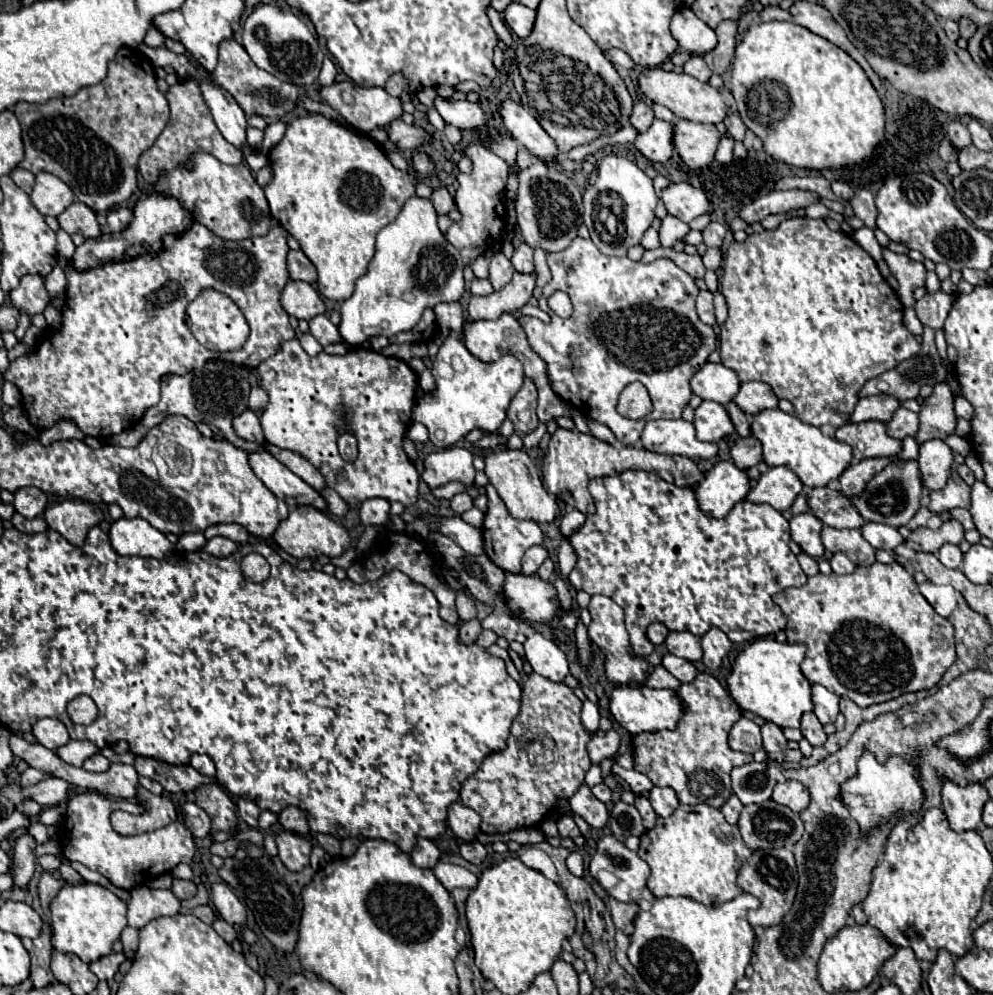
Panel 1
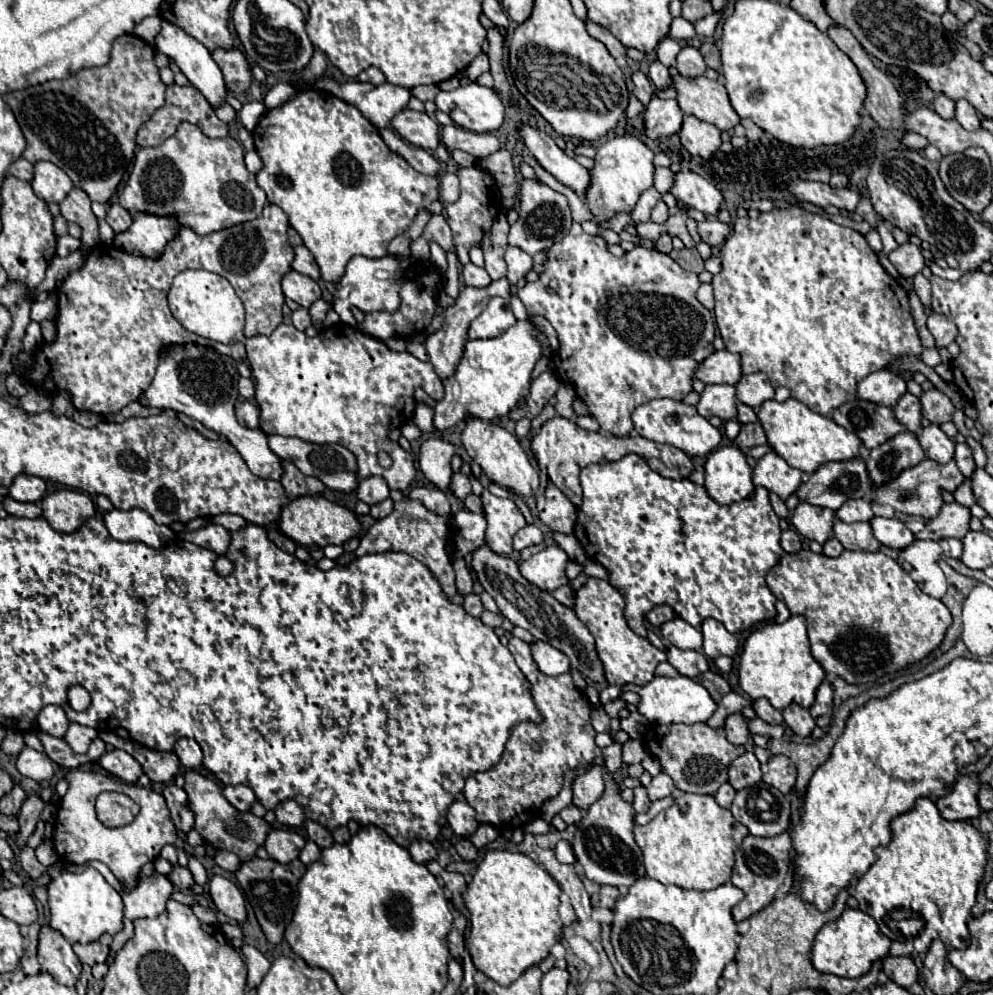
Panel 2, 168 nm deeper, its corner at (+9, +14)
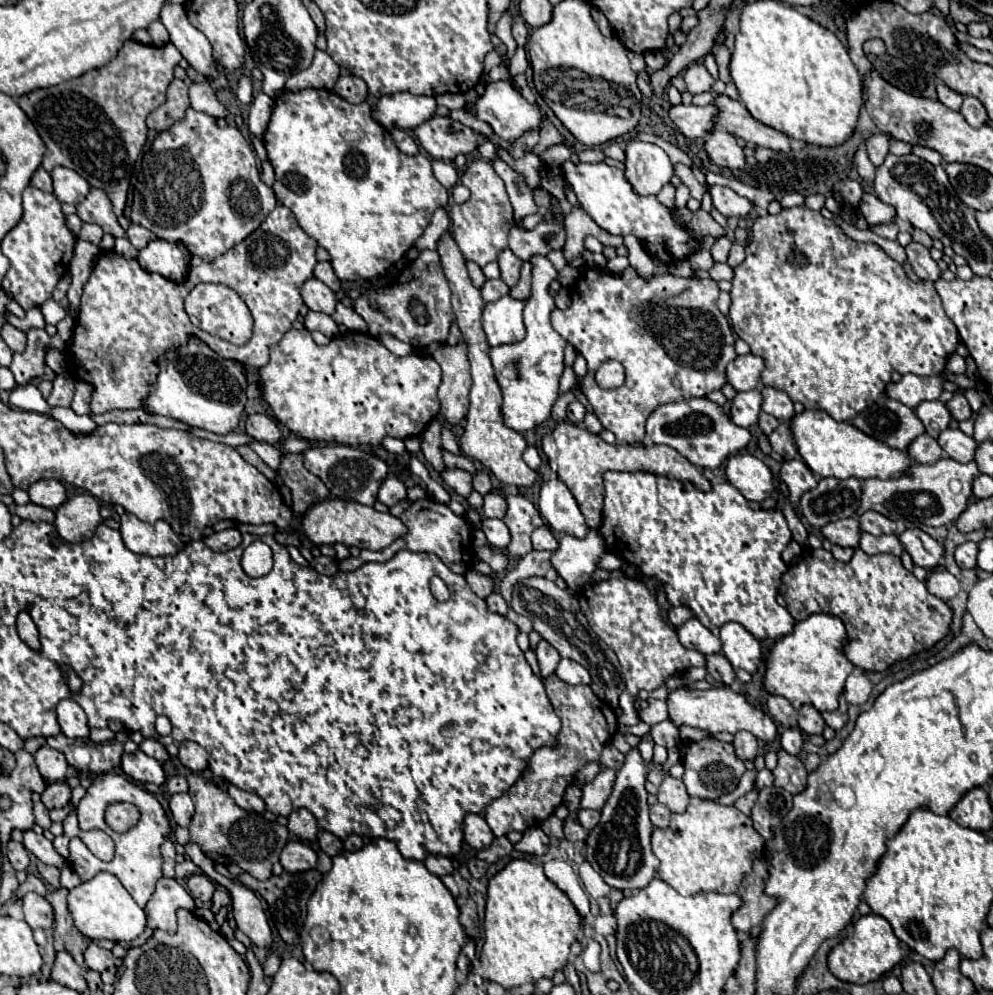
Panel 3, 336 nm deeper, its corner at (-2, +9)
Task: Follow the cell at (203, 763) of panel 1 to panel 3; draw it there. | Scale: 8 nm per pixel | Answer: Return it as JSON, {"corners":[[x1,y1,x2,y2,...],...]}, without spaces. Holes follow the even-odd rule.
{"corners":[[182,742,178,758,192,772,204,772,208,768,208,752,196,742]]}

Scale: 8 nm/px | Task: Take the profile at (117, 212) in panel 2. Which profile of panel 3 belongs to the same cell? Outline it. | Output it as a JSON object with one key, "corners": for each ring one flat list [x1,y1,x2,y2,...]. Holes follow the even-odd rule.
{"corners":[[130,222,130,226,126,228,126,238,140,250,140,248,144,248,154,238,154,234,150,230,146,230,144,226]]}

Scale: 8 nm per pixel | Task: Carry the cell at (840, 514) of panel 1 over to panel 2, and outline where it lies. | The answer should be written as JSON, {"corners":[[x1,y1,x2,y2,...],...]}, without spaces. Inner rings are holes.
{"corners":[[853,499,853,501,847,501,835,515,837,515,837,519,841,519,841,521,845,521,845,523,871,521,871,519,873,519,871,505,869,505,865,499]]}

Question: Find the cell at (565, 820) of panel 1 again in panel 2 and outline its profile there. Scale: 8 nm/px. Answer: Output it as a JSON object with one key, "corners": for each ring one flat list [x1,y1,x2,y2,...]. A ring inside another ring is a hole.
{"corners":[[569,805,569,807,565,807,565,809,561,809,561,819,565,821,565,823,579,823,581,821,581,809,577,809,575,805]]}

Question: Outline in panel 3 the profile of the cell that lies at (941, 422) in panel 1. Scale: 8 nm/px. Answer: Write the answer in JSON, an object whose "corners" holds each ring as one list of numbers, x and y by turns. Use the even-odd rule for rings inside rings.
{"corners":[[954,394,954,398,950,402,946,402,946,408,950,410,952,418,962,422,962,420,968,420,972,416,972,410,970,410,970,404,968,400,964,398,964,394]]}

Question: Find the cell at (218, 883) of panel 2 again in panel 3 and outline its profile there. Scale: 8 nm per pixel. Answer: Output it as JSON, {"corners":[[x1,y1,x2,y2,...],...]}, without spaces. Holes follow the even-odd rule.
{"corners":[[228,884,228,892,232,898,232,914,238,928,252,940,252,944,270,946,272,932,260,898,242,884]]}

